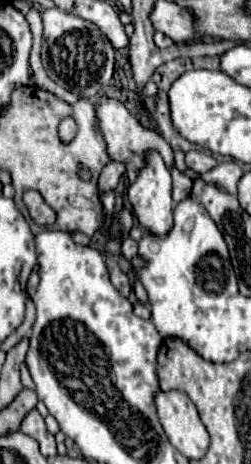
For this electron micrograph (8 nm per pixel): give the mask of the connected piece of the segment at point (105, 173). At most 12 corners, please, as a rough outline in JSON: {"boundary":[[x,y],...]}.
{"boundary":[[110,162],[98,178],[98,192],[104,196],[116,190],[126,166]]}

